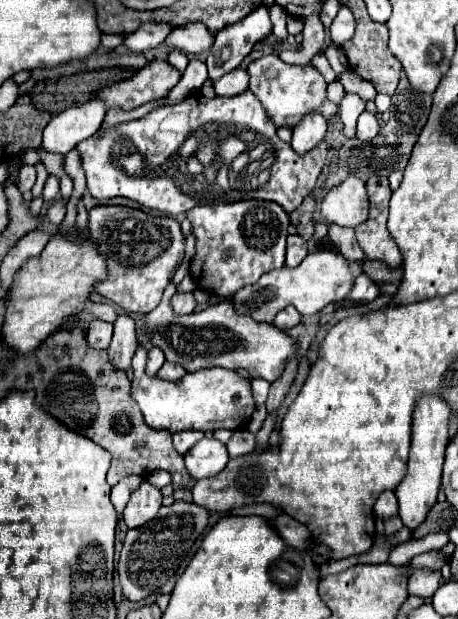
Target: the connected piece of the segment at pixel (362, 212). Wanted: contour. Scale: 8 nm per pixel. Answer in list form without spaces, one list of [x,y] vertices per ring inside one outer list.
[[[348,176],[342,184],[328,192],[320,212],[332,224],[356,228],[368,220],[368,206],[366,184],[356,176]]]

